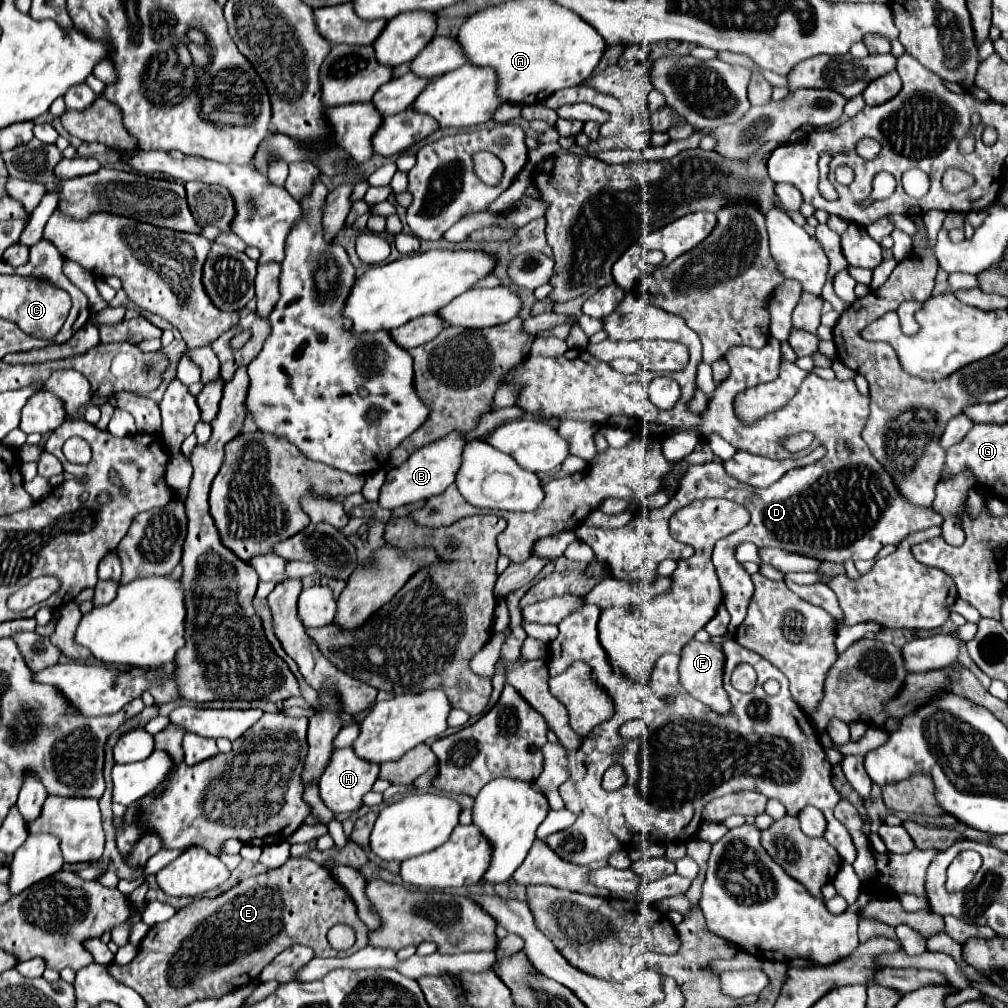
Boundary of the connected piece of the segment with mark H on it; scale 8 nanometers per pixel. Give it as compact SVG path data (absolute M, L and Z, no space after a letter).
M351 747L337 749L333 753L325 773L321 775L321 781L319 781L319 793L321 793L323 803L333 813L353 813L353 811L357 811L363 805L361 797L367 791L371 791L371 787L377 779L377 773L379 773L379 763L371 763L371 761L365 761L365 759L357 757Z

